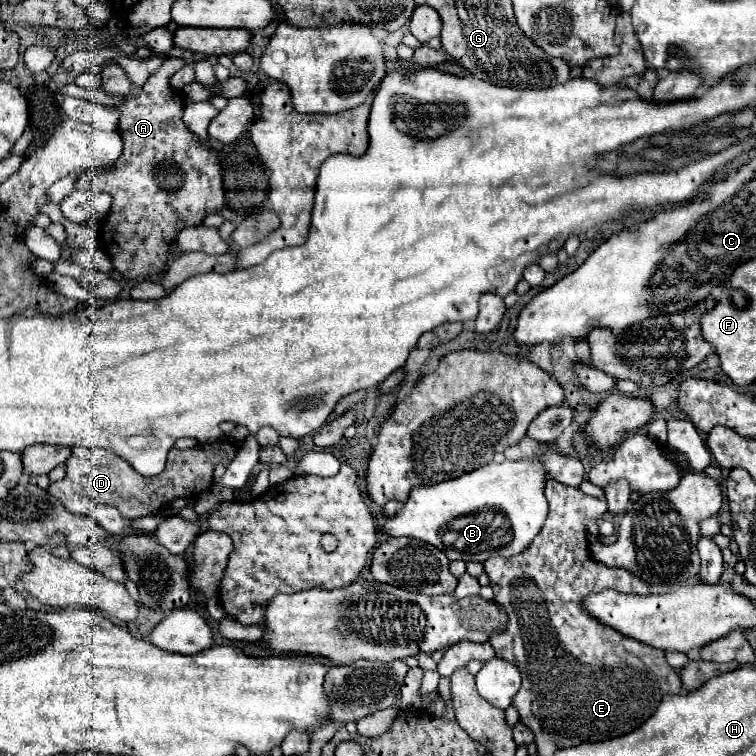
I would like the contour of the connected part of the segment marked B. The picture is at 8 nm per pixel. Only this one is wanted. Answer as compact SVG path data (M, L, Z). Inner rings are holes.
M504 461L504 463L488 463L470 473L464 473L456 479L448 479L436 485L418 485L412 489L404 507L390 519L384 521L382 531L390 537L414 537L436 549L444 551L450 561L480 561L484 563L490 557L512 557L522 553L534 537L540 533L547 515L548 502L544 497L546 473L540 461Z

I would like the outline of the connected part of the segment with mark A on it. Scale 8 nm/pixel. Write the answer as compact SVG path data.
M168 57L168 59L164 61L164 65L160 67L160 71L156 71L154 75L151 75L142 87L134 85L123 69L116 63L110 63L110 65L106 65L106 67L102 69L102 89L110 95L120 94L124 95L126 98L126 103L122 103L122 105L116 105L116 107L114 107L114 109L118 109L118 111L120 111L120 119L122 119L122 121L120 121L120 135L122 135L122 141L124 141L124 155L116 161L116 169L114 169L114 171L104 173L104 177L102 177L102 179L104 179L104 183L106 183L106 193L112 197L112 207L110 207L110 213L108 213L108 217L106 217L106 221L108 221L110 229L112 229L112 235L110 235L110 247L106 247L106 253L110 255L110 259L112 259L112 263L114 263L114 269L116 269L116 271L120 271L124 279L148 279L148 277L154 277L154 275L162 273L162 271L164 271L164 267L166 267L166 261L168 261L168 251L170 251L170 245L176 241L176 235L178 235L184 227L200 225L200 223L204 221L204 217L206 217L206 215L210 215L210 213L218 213L218 209L222 209L222 207L224 207L222 169L220 169L218 157L216 157L216 153L214 153L212 149L202 147L202 145L198 143L196 135L194 135L194 133L190 133L190 131L186 129L186 125L184 125L184 121L182 121L182 109L184 109L184 105L182 105L180 97L172 91L170 83L168 83L168 81L170 81L170 77L172 77L172 75L174 75L174 73L176 73L182 65L184 65L184 59L178 59L178 57Z

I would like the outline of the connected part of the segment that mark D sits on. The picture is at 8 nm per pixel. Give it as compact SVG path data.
M218 443L212 445L196 445L194 449L180 451L172 447L168 451L168 461L164 473L156 477L142 477L136 473L124 459L108 453L106 449L88 449L88 447L74 447L70 459L66 461L66 477L58 483L50 483L48 493L62 501L62 505L71 513L87 515L94 505L114 505L126 519L136 519L150 515L174 499L180 497L194 497L206 491L212 485L212 473L216 465L228 465L234 457L230 447L220 447Z

